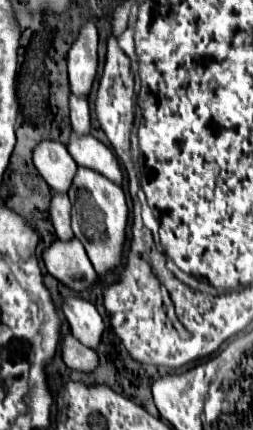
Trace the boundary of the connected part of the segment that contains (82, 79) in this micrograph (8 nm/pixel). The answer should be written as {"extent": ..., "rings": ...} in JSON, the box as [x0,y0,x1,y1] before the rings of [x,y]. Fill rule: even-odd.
{"extent":[67,19,97,95],"rings":[[[85,19],[79,35],[71,43],[67,53],[67,69],[71,91],[77,95],[89,95],[97,73],[97,29],[91,19]]]}

